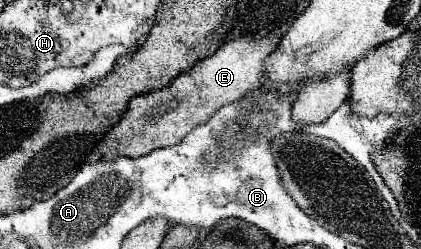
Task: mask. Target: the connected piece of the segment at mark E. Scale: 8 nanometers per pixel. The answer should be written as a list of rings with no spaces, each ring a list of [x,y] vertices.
[[[274,31],[264,37],[236,37],[220,51],[216,51],[216,55],[200,61],[198,65],[194,65],[194,69],[178,75],[172,85],[132,99],[124,117],[106,133],[106,137],[96,145],[96,149],[106,161],[112,161],[118,155],[142,157],[154,149],[180,143],[192,129],[206,123],[220,107],[236,103],[252,91],[262,89],[266,57],[276,51],[278,45],[280,35],[276,35]]]

